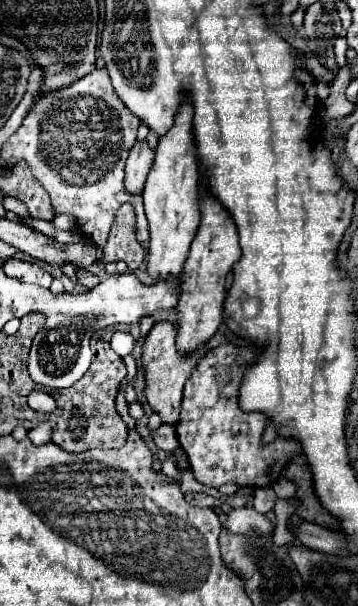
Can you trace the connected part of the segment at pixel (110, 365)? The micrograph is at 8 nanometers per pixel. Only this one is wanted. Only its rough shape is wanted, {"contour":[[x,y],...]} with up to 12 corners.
{"contour":[[92,338],[86,378],[50,414],[66,452],[120,448],[116,410],[126,364]]}

